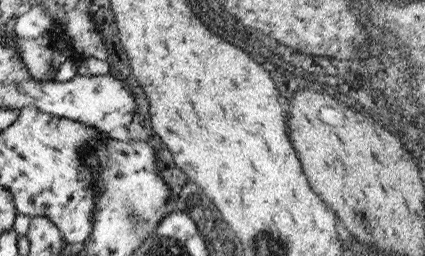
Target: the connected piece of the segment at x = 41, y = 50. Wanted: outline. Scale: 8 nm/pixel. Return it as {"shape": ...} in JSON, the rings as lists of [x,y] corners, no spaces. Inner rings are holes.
{"shape":[[[47,35],[41,38],[18,38],[16,50],[21,54],[27,73],[35,81],[55,81],[55,71],[51,67],[53,46]]]}

